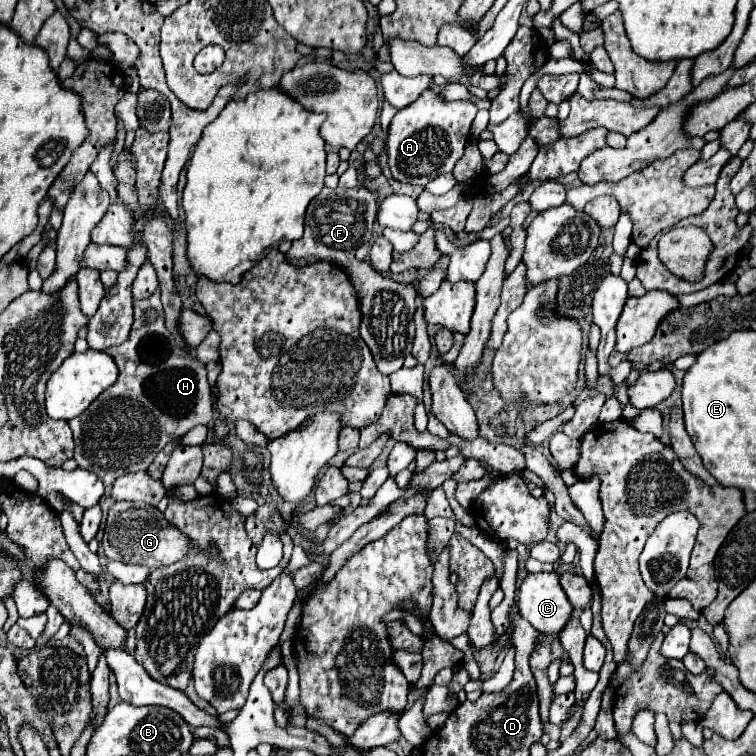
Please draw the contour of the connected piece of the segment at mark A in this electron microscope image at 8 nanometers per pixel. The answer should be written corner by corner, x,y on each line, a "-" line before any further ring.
431,88
425,90
413,104
399,110
389,126
387,152
389,168
395,180
425,186
435,176
453,172
453,166
463,156
463,148
471,130
477,106
471,100
445,100

